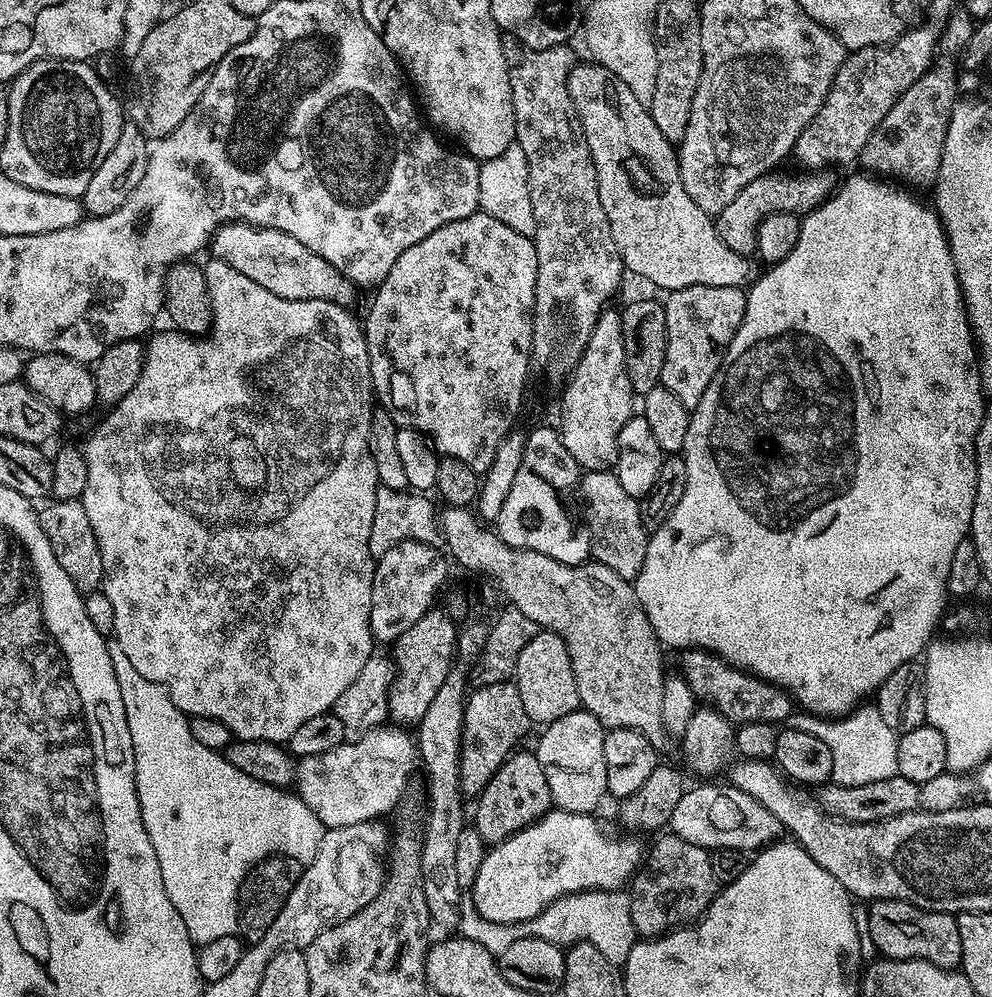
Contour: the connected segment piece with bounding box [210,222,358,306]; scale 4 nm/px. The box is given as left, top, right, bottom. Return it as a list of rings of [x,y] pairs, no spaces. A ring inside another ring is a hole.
[[[233,222],[216,229],[210,241],[210,252],[213,257],[226,266],[234,266],[238,274],[246,274],[258,286],[270,290],[270,294],[278,294],[278,298],[287,300],[325,300],[345,306],[358,295],[358,289],[334,266],[314,250],[302,246],[298,238],[290,238],[290,234],[282,234],[282,230],[273,228],[257,228],[254,224]]]

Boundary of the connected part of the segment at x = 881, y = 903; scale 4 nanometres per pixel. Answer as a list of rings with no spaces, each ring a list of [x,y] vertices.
[[[874,900],[867,905],[868,908],[868,932],[866,928],[866,936],[872,939],[872,944],[877,948],[879,955],[881,957],[890,960],[925,960],[930,962],[934,966],[942,966],[943,968],[950,968],[953,970],[960,968],[960,959],[962,958],[962,938],[958,938],[958,922],[956,921],[956,916],[950,912],[931,912],[925,908],[919,908],[914,906],[910,902],[905,900]]]

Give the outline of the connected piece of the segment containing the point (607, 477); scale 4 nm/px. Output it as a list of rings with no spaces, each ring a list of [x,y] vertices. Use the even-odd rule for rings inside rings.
[[[585,471],[580,477],[578,497],[584,503],[586,527],[592,537],[591,555],[595,563],[604,564],[614,574],[618,574],[629,582],[635,581],[642,570],[642,558],[646,558],[646,546],[650,535],[646,521],[642,515],[641,505],[637,497],[626,494],[622,490],[622,482],[618,482],[615,471]]]

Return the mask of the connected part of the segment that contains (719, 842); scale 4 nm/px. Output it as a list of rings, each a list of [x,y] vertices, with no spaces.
[[[704,782],[701,783],[704,784],[701,788],[689,787],[685,791],[678,806],[674,806],[670,821],[671,835],[709,850],[733,848],[745,854],[755,853],[781,835],[778,818],[774,818],[774,814],[770,814],[770,810],[766,810],[762,802],[727,783],[712,783],[716,782]]]

